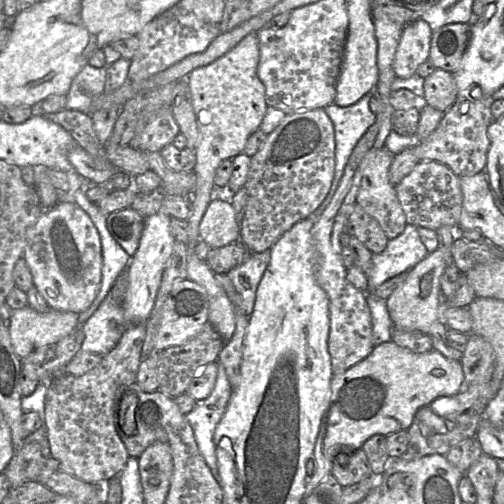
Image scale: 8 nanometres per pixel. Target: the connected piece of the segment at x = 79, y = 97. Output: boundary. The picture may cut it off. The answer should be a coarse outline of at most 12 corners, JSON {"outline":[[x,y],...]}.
{"outline":[[88,63],[75,76],[66,109],[92,114],[107,67]]}

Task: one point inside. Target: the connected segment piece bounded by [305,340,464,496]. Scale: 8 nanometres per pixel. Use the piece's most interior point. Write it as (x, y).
(381, 395)

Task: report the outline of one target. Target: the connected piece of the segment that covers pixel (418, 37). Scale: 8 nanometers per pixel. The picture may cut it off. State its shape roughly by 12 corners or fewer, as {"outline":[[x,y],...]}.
{"outline":[[418,19],[403,27],[396,76],[408,79],[429,59],[432,30]]}

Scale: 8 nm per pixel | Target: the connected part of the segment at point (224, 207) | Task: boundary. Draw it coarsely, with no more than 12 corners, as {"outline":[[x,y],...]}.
{"outline":[[226,194],[210,201],[199,238],[211,249],[239,241]]}

